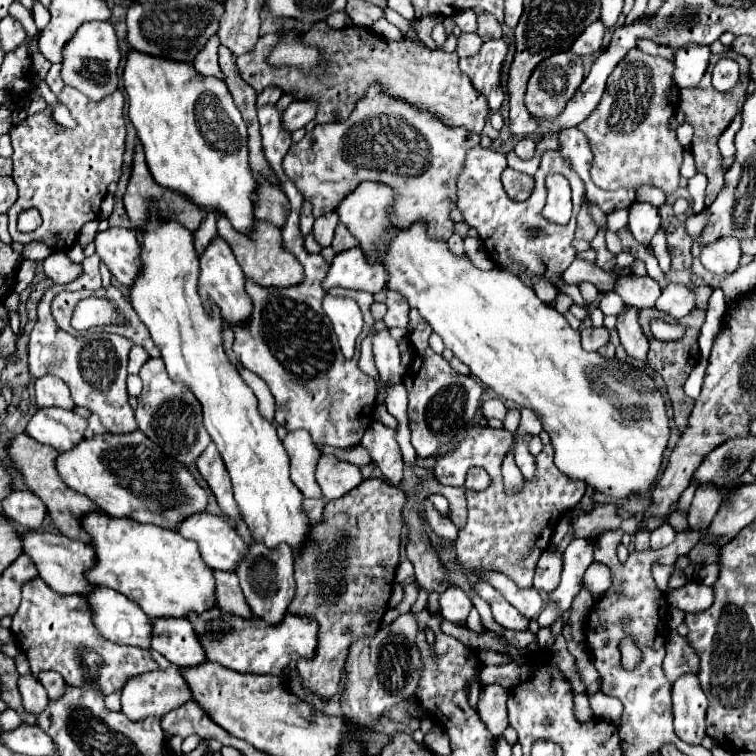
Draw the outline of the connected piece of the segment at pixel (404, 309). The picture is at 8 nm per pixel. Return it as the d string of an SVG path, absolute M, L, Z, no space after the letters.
M387 291L387 315L383 317L385 325L391 327L407 327L409 323L409 303L405 301L405 297L397 291Z

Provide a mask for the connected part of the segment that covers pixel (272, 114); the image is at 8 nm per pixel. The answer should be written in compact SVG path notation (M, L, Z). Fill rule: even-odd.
M275 105L259 107L259 123L263 135L265 157L275 169L281 181L283 193L291 201L291 213L287 217L283 243L297 255L305 267L305 283L301 287L287 287L281 291L265 291L255 283L245 283L249 297L253 299L253 319L245 327L233 327L235 345L233 351L243 367L257 373L275 397L275 421L289 433L295 429L309 431L315 445L331 445L337 449L353 449L361 443L365 429L373 423L373 409L377 397L377 383L357 367L357 359L347 359L337 349L337 341L331 341L331 323L321 309L325 291L321 287L329 263L321 255L313 255L303 245L299 231L299 211L303 197L295 183L285 175L281 161L291 147L291 133L283 127L283 113ZM269 295L269 311L267 311Z

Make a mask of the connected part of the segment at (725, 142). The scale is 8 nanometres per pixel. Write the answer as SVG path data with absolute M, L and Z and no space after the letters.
M737 115L731 121L731 125L725 129L725 133L723 133L721 141L719 141L719 149L721 149L723 157L733 157L735 155L735 143L733 143L733 139L735 139L735 135L737 135L739 129L741 129L741 115Z

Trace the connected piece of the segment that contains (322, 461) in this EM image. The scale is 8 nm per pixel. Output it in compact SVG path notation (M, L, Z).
M323 453L317 461L317 471L315 471L317 483L323 489L325 499L339 499L351 489L355 489L363 479L361 471L357 465L339 461L335 455Z

